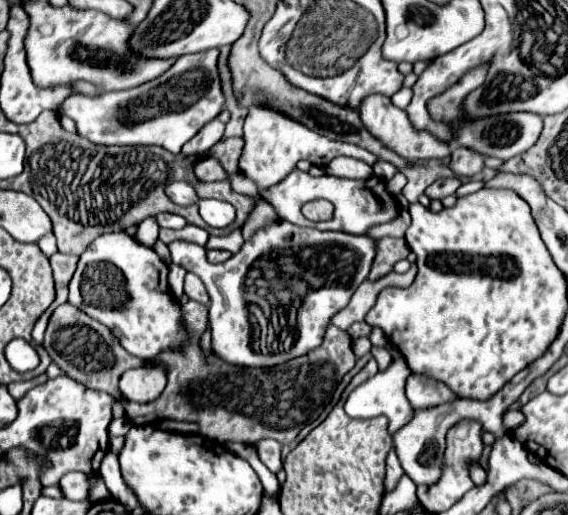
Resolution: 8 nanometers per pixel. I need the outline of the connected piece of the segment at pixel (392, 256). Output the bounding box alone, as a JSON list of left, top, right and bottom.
[368,237,410,281]

